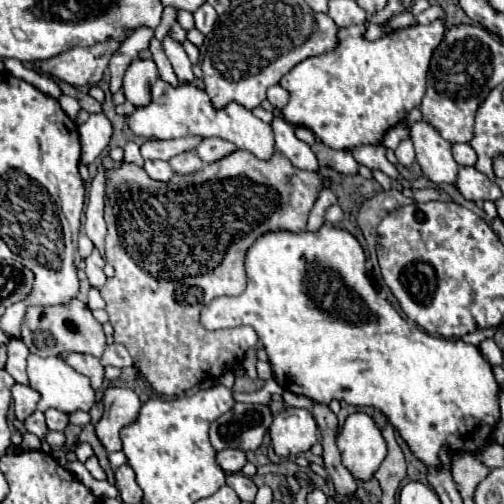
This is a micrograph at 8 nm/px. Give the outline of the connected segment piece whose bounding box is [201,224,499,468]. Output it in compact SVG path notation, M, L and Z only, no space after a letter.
M323 224L317 232L311 232L311 230L301 230L301 232L269 230L269 234L261 234L261 238L257 238L257 242L253 242L253 246L249 246L249 250L245 254L245 272L247 272L245 292L235 298L233 296L213 298L209 304L205 304L201 308L201 324L207 330L223 330L223 328L233 328L233 326L241 326L241 324L251 326L257 332L259 342L263 344L265 352L267 352L269 364L273 368L273 376L281 388L285 388L293 394L307 396L319 404L329 404L331 400L345 400L347 404L353 404L353 406L373 406L373 408L381 410L389 418L389 422L399 430L401 438L409 444L411 452L429 468L439 468L437 454L443 446L447 446L453 452L477 452L481 446L485 446L489 442L489 436L493 434L493 428L499 422L497 380L493 376L489 362L481 356L477 346L465 344L461 340L447 340L441 336L431 336L431 334L423 332L421 328L411 326L405 318L401 318L397 314L397 310L387 300L381 300L377 296L373 284L367 278L365 254L353 234L349 234L347 230L329 226L329 224Z

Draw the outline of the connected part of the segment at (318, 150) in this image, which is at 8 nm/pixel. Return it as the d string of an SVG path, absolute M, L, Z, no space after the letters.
M315 142L315 146L311 146L311 150L317 156L321 166L331 168L331 170L339 172L341 176L357 176L359 174L359 164L349 150L333 150L321 142Z

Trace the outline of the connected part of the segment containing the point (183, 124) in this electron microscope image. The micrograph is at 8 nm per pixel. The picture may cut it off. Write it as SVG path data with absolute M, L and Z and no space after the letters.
M157 80L151 88L151 102L143 108L137 108L129 116L129 128L135 136L145 140L171 140L183 136L217 136L223 140L233 142L241 150L249 150L259 160L269 160L275 154L275 140L273 130L269 124L261 122L253 116L251 110L243 108L241 104L231 102L229 106L215 110L211 106L209 96L195 88L193 84L181 84L179 88L171 88L163 80Z

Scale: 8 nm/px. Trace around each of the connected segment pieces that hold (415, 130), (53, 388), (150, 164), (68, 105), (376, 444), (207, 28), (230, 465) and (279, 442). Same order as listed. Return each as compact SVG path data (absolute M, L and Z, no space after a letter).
M425 120L411 124L411 140L415 144L417 164L421 166L423 176L435 184L455 184L459 164L451 154L451 144Z
M29 354L27 358L27 374L29 374L29 384L33 390L37 390L41 394L41 400L37 404L37 410L45 412L47 408L57 408L61 412L75 412L75 410L91 410L91 406L95 404L95 392L89 384L89 378L77 374L63 358L59 356L49 356L49 358L41 358L35 354Z
M145 160L143 168L149 174L149 178L153 178L157 182L169 182L169 178L173 178L171 166L163 160Z
M61 96L59 98L59 104L61 104L61 108L63 108L63 112L73 120L77 114L79 114L79 110L81 110L81 106L79 106L79 102L77 102L77 98L73 98L73 96Z
M351 414L337 436L343 466L355 480L369 482L379 470L387 454L387 444L373 418L367 414Z
M203 4L203 6L195 12L195 28L197 28L203 36L207 36L207 34L213 30L217 18L219 18L219 16L217 16L217 12L213 10L213 6Z
M223 450L223 452L217 452L217 462L227 474L235 474L235 472L241 472L241 468L247 462L247 456L241 450Z
M288 407L274 416L271 443L279 456L293 456L307 452L319 436L319 428L311 412Z

